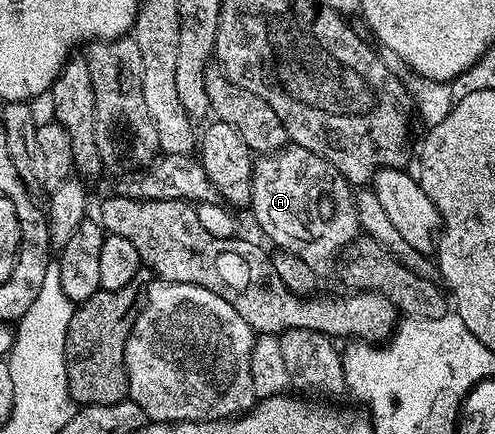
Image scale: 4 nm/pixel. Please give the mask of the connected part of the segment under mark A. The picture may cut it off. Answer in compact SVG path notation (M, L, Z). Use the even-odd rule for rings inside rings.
M286 145L254 162L251 212L274 248L295 253L307 265L322 269L359 234L355 195L349 191L351 184L323 157L306 147Z

